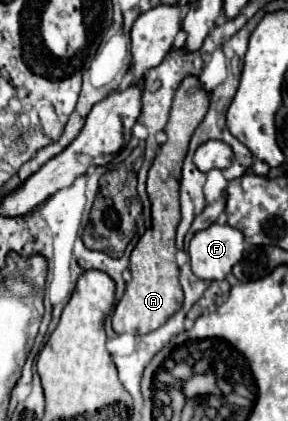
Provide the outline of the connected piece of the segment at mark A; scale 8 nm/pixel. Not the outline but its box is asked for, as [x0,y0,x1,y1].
[112,77,210,335]

